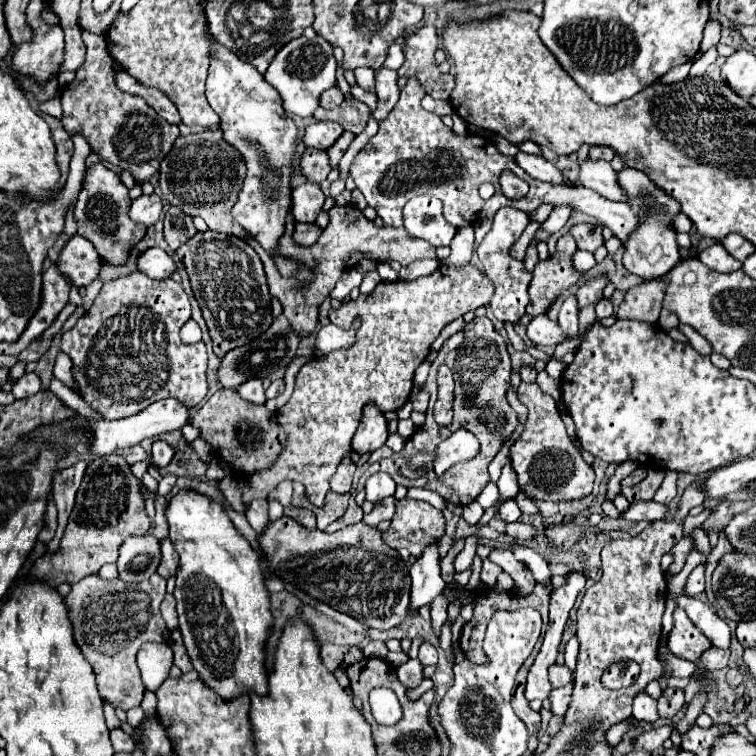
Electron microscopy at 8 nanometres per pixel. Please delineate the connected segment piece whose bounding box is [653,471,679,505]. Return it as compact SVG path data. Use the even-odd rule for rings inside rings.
M666 471L666 477L653 497L653 500L668 504L677 495L677 478L679 473L676 471Z

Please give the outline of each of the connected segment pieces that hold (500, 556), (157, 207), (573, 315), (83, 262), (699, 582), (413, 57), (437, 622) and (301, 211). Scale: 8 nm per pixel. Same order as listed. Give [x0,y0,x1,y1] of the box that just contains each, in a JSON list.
[[490,549,536,597],[130,193,162,227],[558,295,578,337],[58,235,100,287],[686,563,706,597],[398,25,454,99],[428,595,448,635],[292,183,324,223]]

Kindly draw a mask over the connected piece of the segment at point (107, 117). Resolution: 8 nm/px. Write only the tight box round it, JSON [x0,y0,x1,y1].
[60,31,180,181]

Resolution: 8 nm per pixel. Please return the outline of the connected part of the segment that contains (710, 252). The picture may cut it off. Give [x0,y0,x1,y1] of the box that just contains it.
[698,243,742,273]

